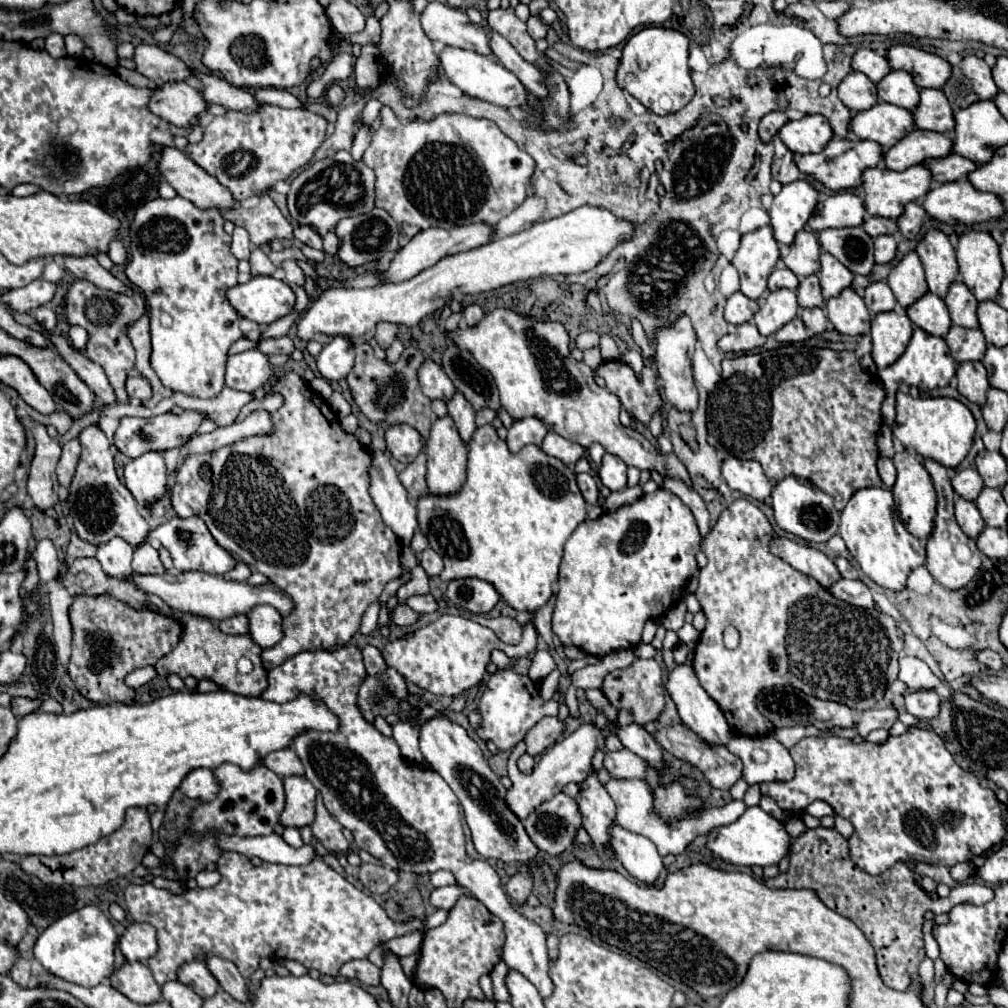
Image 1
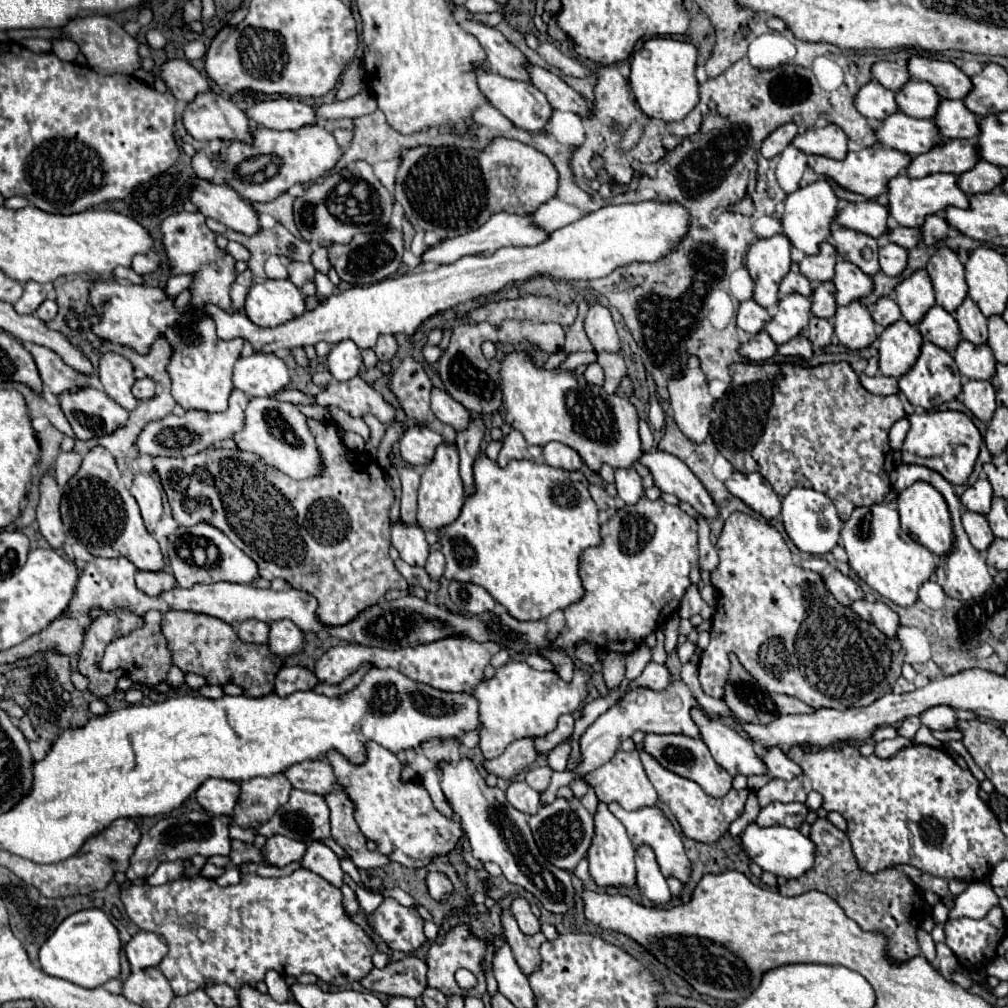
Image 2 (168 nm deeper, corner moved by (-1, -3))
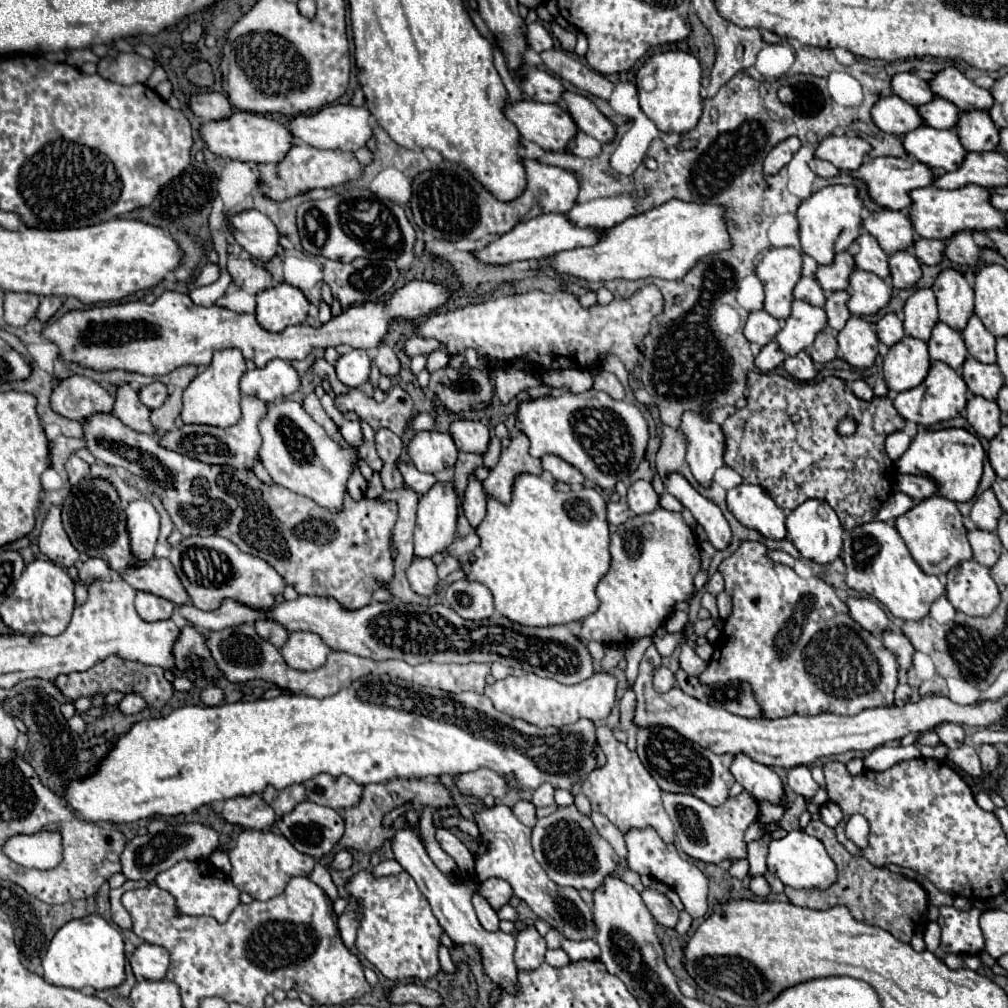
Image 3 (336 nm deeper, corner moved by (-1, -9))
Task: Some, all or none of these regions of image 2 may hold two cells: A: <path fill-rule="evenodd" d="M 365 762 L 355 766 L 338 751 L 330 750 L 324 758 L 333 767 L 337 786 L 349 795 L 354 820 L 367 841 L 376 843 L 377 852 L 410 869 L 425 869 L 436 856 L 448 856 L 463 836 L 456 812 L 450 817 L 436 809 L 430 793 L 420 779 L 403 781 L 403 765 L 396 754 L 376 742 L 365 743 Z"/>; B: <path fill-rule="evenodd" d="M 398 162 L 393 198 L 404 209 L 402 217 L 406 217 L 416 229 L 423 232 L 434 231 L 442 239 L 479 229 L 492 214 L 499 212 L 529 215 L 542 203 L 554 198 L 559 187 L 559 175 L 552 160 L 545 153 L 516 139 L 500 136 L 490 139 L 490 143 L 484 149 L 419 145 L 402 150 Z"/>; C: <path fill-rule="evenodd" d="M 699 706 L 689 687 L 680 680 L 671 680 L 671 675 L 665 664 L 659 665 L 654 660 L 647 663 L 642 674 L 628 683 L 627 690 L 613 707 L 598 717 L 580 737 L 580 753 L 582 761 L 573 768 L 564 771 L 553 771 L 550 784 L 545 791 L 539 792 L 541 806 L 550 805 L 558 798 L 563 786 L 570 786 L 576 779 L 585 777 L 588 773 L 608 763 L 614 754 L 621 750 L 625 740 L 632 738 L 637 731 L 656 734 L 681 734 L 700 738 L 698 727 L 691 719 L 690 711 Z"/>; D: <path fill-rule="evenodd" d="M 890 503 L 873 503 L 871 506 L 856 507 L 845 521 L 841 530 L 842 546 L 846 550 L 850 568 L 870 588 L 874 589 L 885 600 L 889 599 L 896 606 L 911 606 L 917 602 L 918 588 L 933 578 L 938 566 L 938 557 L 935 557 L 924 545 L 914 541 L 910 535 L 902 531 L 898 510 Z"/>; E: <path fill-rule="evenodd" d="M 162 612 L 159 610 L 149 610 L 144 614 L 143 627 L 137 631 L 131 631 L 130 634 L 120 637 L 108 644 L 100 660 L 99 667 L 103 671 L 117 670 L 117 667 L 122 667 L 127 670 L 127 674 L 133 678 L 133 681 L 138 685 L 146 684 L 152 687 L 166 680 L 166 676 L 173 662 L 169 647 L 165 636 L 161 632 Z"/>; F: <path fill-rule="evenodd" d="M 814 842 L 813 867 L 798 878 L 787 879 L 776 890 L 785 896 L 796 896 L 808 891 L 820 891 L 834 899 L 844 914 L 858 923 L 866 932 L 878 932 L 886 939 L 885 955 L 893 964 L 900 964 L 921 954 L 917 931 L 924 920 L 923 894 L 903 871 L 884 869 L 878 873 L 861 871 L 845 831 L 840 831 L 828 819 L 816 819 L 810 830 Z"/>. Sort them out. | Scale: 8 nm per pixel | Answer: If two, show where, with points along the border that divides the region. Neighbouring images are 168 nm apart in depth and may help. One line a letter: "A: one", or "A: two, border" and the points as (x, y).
A: one
B: one
C: two, border (672, 681), (660, 690), (651, 690), (645, 687), (634, 687), (627, 690)
D: one
E: one
F: one

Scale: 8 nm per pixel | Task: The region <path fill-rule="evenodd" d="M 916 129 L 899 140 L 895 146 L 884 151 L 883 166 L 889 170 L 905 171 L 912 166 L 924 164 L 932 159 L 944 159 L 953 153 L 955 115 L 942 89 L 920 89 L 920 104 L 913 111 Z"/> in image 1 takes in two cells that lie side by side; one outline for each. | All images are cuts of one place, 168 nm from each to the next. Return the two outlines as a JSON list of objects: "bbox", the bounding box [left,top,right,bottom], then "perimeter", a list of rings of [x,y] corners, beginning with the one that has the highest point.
[{"bbox":[913,89,955,134],"perimeter":[[[920,89],[920,104],[913,111],[916,129],[953,134],[955,115],[942,89]]]},{"bbox":[883,129,954,171],"perimeter":[[[915,129],[884,151],[883,166],[889,170],[905,171],[932,159],[944,159],[953,153],[954,135]]]}]

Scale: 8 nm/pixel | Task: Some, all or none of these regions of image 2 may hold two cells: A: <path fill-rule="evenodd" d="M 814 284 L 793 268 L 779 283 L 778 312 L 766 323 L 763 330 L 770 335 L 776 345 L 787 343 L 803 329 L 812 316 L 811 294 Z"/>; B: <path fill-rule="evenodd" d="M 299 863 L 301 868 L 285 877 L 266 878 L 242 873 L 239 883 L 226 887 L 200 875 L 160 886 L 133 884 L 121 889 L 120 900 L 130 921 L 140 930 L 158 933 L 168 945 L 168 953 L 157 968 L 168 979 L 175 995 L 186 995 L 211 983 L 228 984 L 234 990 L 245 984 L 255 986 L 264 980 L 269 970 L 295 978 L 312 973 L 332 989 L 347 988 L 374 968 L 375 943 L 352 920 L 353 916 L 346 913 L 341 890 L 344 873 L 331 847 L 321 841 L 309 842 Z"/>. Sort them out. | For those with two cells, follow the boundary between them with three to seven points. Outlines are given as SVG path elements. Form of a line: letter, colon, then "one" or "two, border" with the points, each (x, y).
A: two, border (779, 298), (790, 292), (797, 292), (808, 298)
B: two, border (301, 868), (307, 868), (316, 872), (340, 888)

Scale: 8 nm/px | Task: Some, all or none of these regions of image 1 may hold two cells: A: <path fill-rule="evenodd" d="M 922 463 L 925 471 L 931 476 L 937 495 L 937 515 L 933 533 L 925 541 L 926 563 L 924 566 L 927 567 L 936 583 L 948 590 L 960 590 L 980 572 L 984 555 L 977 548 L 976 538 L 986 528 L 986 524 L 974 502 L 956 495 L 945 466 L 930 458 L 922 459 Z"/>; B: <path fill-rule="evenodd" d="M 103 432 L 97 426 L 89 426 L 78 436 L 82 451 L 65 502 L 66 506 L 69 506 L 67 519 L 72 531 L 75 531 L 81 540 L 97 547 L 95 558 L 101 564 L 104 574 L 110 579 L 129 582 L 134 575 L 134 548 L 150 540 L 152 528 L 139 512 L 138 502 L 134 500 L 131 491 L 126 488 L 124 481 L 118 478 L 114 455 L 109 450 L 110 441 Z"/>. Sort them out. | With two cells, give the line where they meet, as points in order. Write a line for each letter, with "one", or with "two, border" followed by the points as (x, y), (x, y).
A: two, border (957, 496), (953, 507), (956, 522), (964, 533), (975, 539)
B: two, border (97, 547), (118, 536), (133, 548)

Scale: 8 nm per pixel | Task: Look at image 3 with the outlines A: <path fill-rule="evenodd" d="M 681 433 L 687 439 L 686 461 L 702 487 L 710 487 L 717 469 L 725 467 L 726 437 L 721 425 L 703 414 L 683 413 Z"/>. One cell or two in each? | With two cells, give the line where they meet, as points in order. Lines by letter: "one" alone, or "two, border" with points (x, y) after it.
A: one

